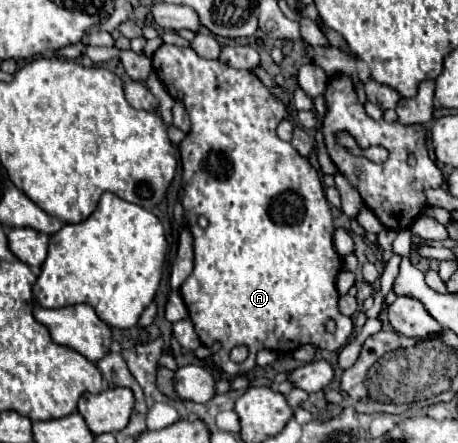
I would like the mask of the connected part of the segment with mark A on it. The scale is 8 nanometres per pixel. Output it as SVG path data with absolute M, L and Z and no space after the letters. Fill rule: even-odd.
M162 44L154 56L152 56L152 66L158 74L158 78L162 80L162 84L166 86L168 94L174 100L180 100L186 106L186 112L190 116L192 128L186 134L186 138L180 142L180 160L182 160L182 196L180 202L186 210L186 218L190 224L190 232L194 236L194 272L190 274L190 278L182 284L180 294L184 298L184 304L190 312L190 320L194 322L194 330L198 334L198 338L202 340L204 346L212 346L214 342L220 342L220 350L212 356L214 364L218 368L222 368L226 374L246 374L256 366L256 352L262 348L274 350L274 352L292 352L294 348L302 346L302 344L320 344L322 350L338 350L342 346L346 346L354 334L354 326L352 320L342 316L338 312L338 292L336 292L336 276L342 268L342 258L336 252L334 244L332 244L332 234L334 234L334 222L332 222L332 212L330 206L326 202L324 196L324 188L320 182L318 172L312 168L312 164L302 158L294 146L290 142L284 142L276 136L276 126L280 120L284 120L288 116L288 108L284 102L280 102L278 98L274 98L274 94L270 92L270 88L266 88L250 70L236 70L220 60L206 60L200 58L192 48L180 48L180 46L170 46L170 44ZM198 216L206 216L208 218L208 226L200 228L198 226ZM328 320L336 322L336 330L332 334L326 332L324 324ZM234 346L246 346L248 348L248 358L240 364L230 360L230 350Z

